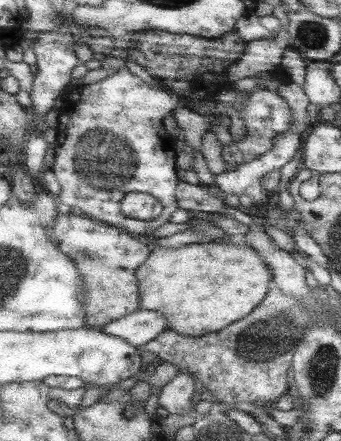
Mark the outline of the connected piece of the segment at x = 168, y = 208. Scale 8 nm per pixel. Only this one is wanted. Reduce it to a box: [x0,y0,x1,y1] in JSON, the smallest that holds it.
[50,67,184,235]

